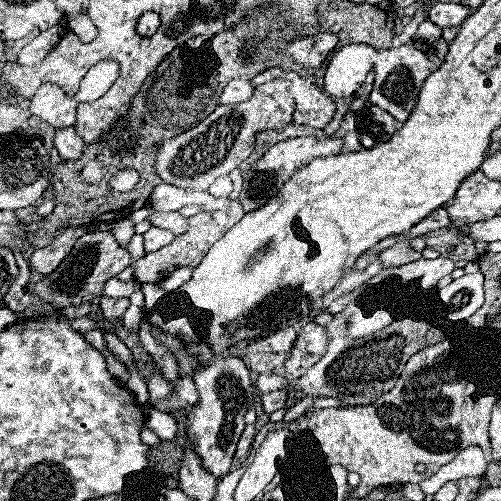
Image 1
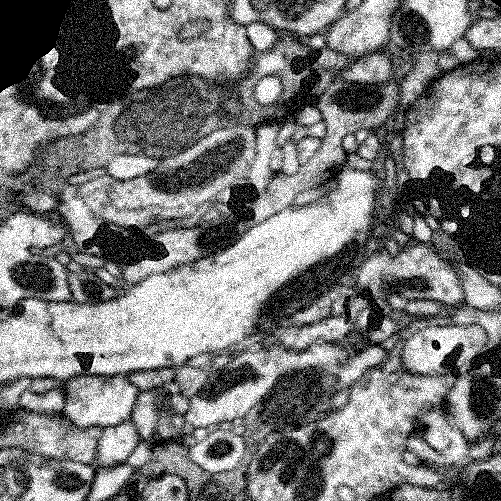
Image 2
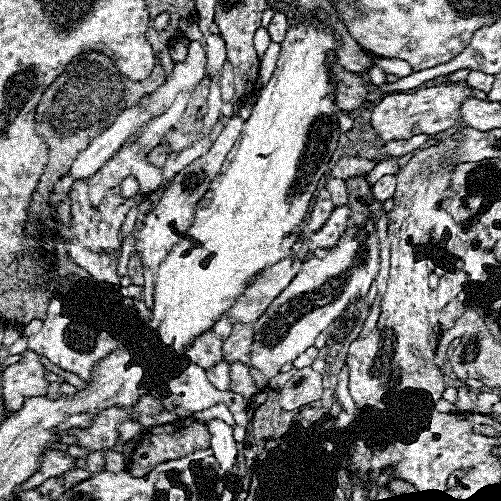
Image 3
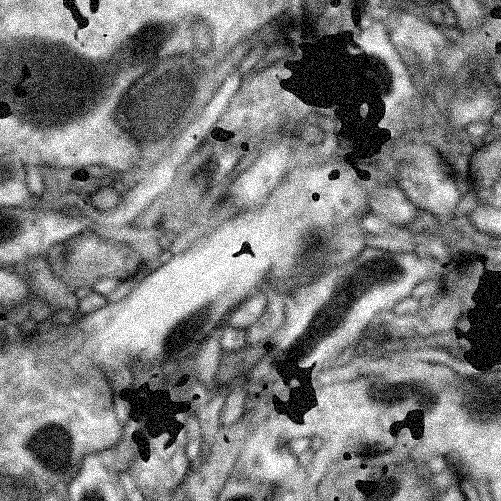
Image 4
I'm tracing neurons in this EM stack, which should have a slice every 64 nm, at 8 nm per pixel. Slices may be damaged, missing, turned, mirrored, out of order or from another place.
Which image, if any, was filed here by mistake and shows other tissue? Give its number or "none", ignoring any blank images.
none

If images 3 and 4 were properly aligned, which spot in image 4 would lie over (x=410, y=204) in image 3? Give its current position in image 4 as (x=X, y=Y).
(x=254, y=430)

